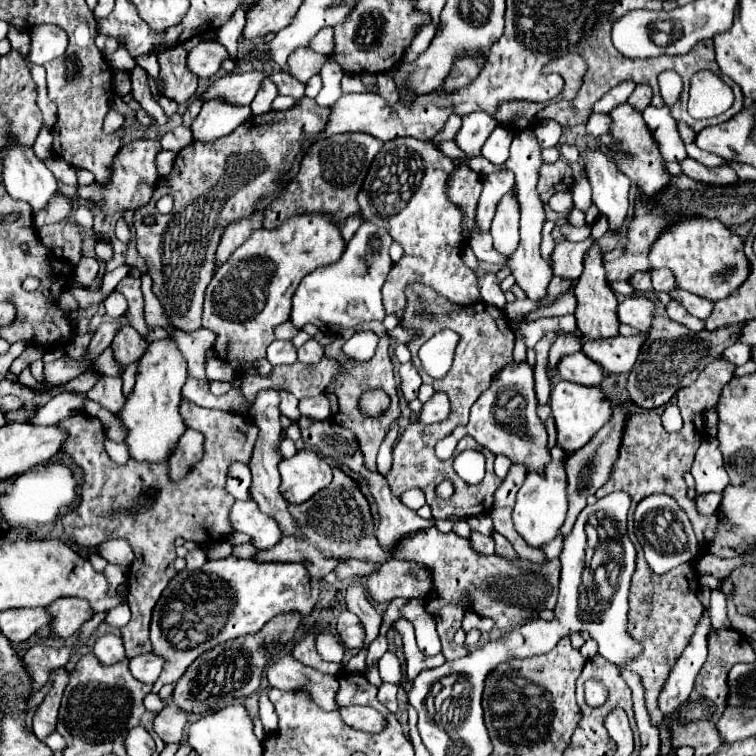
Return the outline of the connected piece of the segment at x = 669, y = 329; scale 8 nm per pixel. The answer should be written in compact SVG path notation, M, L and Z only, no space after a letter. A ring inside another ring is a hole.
M656 317L654 327L650 329L648 339L638 355L638 363L632 367L628 377L628 393L632 403L642 409L660 409L668 405L682 387L688 387L694 379L698 379L706 365L716 361L726 347L738 341L742 327L744 323L736 323L720 327L716 331L702 329L694 335L688 327L682 327L668 317Z

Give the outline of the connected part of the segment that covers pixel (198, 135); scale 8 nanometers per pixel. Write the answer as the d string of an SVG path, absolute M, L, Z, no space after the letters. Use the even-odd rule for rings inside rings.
M218 97L208 99L192 123L192 133L196 141L214 141L222 135L232 133L250 117L252 111L249 105L228 103Z

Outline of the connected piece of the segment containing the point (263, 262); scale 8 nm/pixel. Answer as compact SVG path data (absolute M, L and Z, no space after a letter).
M320 211L314 213L300 213L288 217L280 227L268 231L254 231L254 235L238 247L230 259L216 271L214 279L210 281L206 289L206 301L204 301L204 315L202 315L202 327L218 333L218 339L214 343L214 349L222 361L234 367L234 371L240 371L238 359L254 361L260 357L266 357L266 347L274 341L274 327L288 321L290 315L290 297L300 285L300 281L312 273L314 269L322 265L330 265L342 257L346 249L346 241L340 233L340 227L334 223L330 215L322 215Z

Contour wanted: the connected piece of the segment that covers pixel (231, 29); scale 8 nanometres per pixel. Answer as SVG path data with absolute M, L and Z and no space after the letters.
M240 7L234 17L225 23L222 27L216 29L217 42L224 45L224 47L230 53L232 60L236 60L238 56L238 39L241 36L242 29L244 29L244 9L246 7Z

